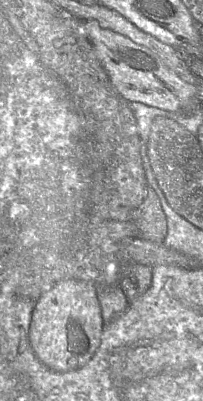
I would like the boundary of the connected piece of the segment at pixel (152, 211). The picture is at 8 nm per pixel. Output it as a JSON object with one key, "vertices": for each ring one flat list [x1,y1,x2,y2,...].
{"vertices":[[148,187,145,199,135,210,133,219,140,238,163,243,167,233,167,220,162,205,152,188]]}

